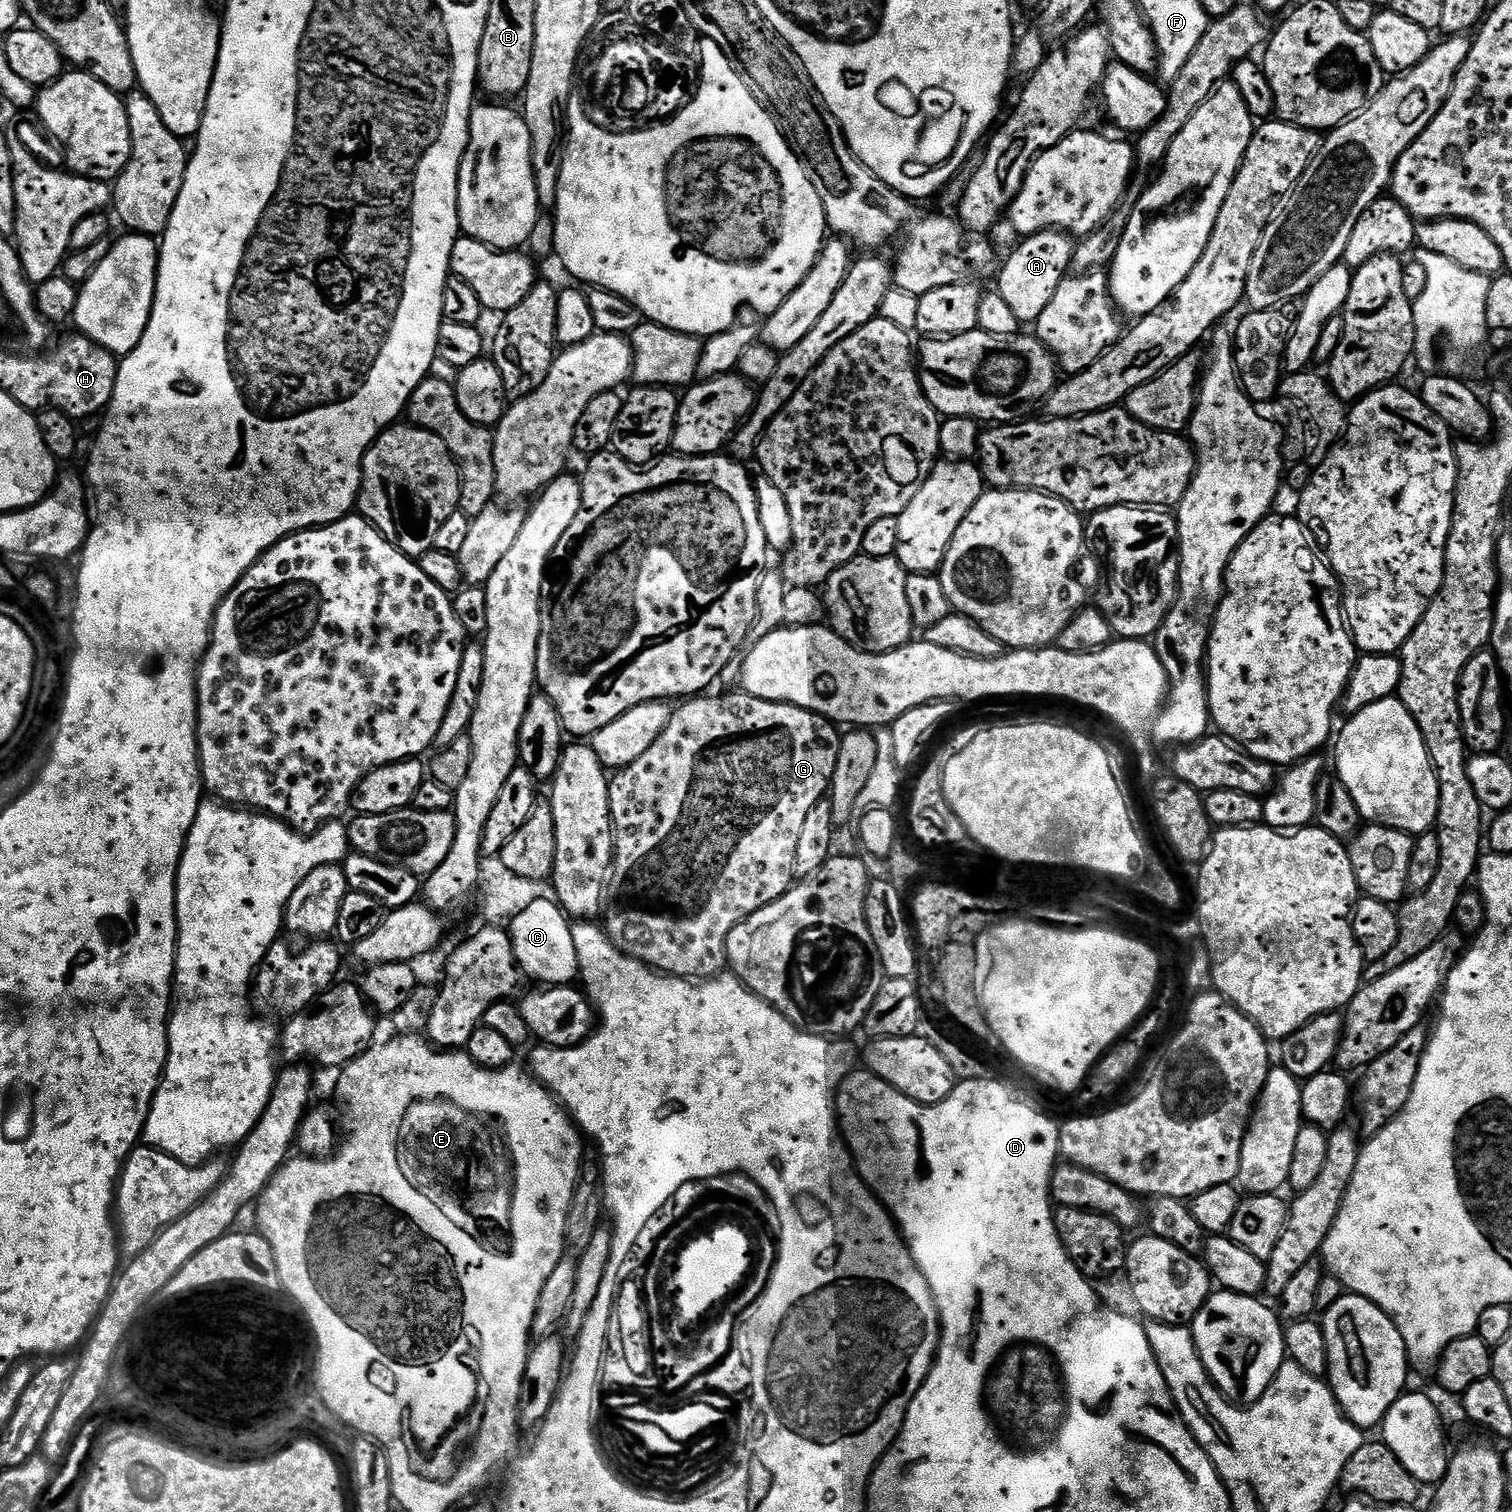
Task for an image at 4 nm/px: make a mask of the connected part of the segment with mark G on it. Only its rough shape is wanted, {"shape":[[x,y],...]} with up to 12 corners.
{"shape":[[701,694],[609,779],[602,927],[697,981],[794,883],[841,729]]}

